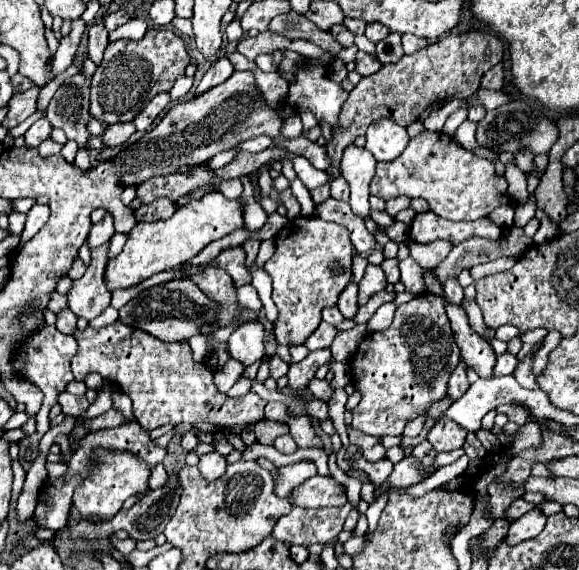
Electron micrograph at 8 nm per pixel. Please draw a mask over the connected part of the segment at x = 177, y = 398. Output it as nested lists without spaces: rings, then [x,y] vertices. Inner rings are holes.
[[[116,320],[106,328],[84,328],[72,332],[78,340],[78,354],[72,360],[72,372],[76,380],[84,380],[88,372],[98,372],[102,378],[118,382],[124,394],[132,400],[136,422],[146,430],[154,430],[162,424],[194,424],[210,422],[216,428],[234,428],[256,424],[264,418],[266,402],[248,394],[248,398],[228,398],[220,394],[212,382],[214,374],[206,364],[194,364],[192,350],[186,342],[162,342],[138,328],[130,328]]]

